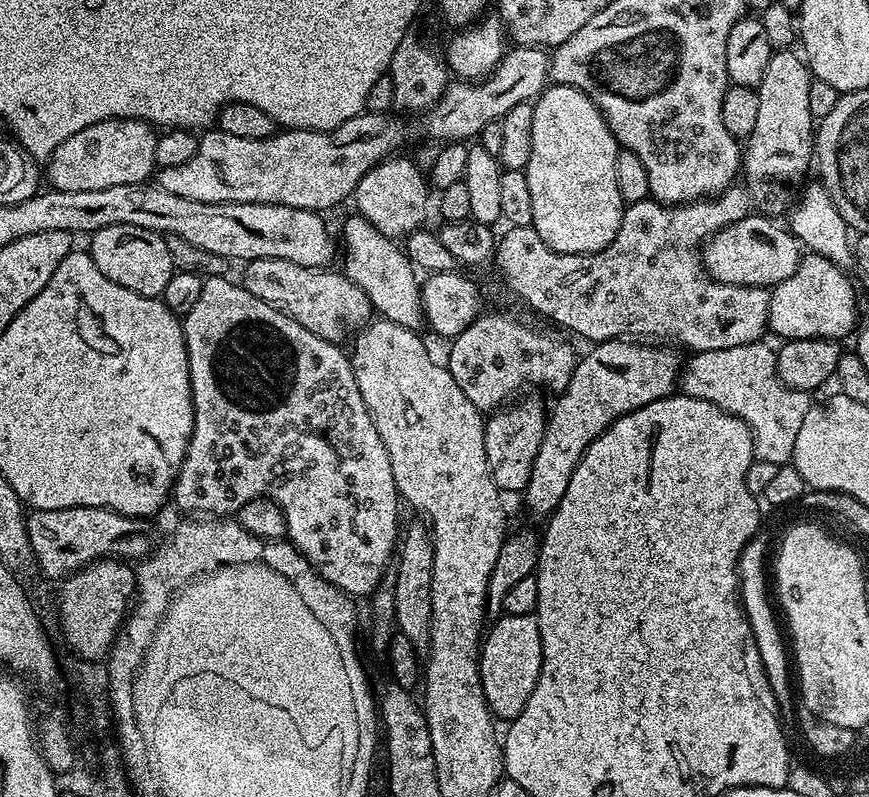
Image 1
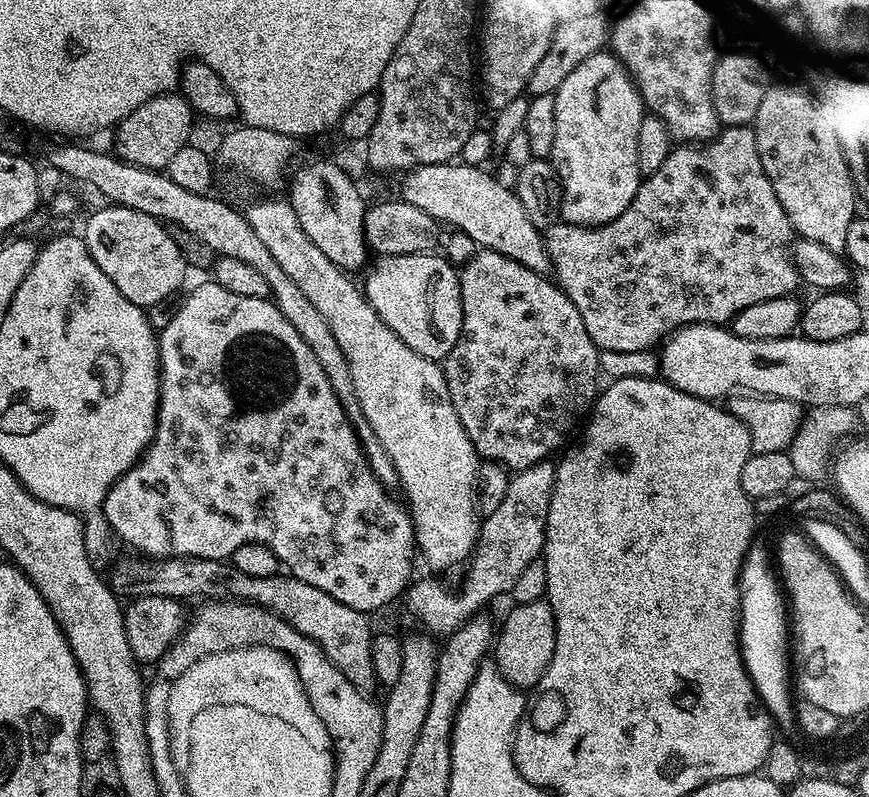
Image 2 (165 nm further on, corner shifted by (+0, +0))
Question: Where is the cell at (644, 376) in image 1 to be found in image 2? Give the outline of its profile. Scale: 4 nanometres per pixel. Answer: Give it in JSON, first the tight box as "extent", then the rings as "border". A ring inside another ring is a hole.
{"extent":[402,462,556,638],"border":[[[545,462],[535,464],[509,479],[506,498],[502,498],[494,514],[483,517],[480,526],[480,540],[466,565],[468,573],[460,588],[448,592],[444,584],[436,580],[420,580],[407,589],[402,604],[421,624],[425,633],[436,638],[447,638],[459,630],[473,616],[483,613],[484,607],[500,595],[511,593],[514,582],[530,562],[541,559],[544,551],[546,518],[550,514],[550,498],[554,494],[556,464]]]}

